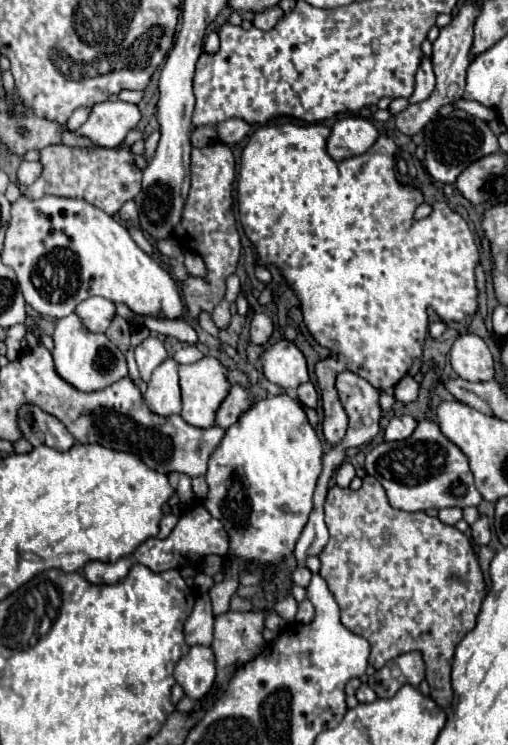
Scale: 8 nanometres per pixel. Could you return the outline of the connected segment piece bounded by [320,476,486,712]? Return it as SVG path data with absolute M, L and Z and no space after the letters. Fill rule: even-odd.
M366 476L362 480L362 488L356 492L334 484L328 490L324 510L330 540L320 554L320 576L328 582L328 588L340 606L340 622L350 632L370 642L370 664L376 670L400 654L414 650L422 652L426 660L430 696L448 712L454 696L450 684L454 650L474 628L480 604L486 596L484 578L468 536L424 512L404 512L392 508L386 500L384 488L374 476Z

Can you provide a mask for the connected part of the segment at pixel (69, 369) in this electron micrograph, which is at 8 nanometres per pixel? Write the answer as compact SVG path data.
M74 312L66 318L60 318L56 324L52 356L54 356L56 372L66 382L70 382L74 388L84 390L84 392L102 390L102 388L118 382L120 378L128 376L124 354L104 334L90 332Z

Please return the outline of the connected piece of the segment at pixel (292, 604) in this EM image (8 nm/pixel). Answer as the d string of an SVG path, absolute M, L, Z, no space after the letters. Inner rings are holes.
M286 596L282 602L278 602L276 606L272 606L272 610L278 612L278 614L280 614L282 618L286 618L288 622L294 620L294 616L296 616L296 608L298 608L298 604L296 604L294 596Z

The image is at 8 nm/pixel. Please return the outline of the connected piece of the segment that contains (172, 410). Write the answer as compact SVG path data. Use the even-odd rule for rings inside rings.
M168 358L154 370L144 400L148 408L158 416L172 416L180 412L182 400L178 384L178 364L172 358Z

